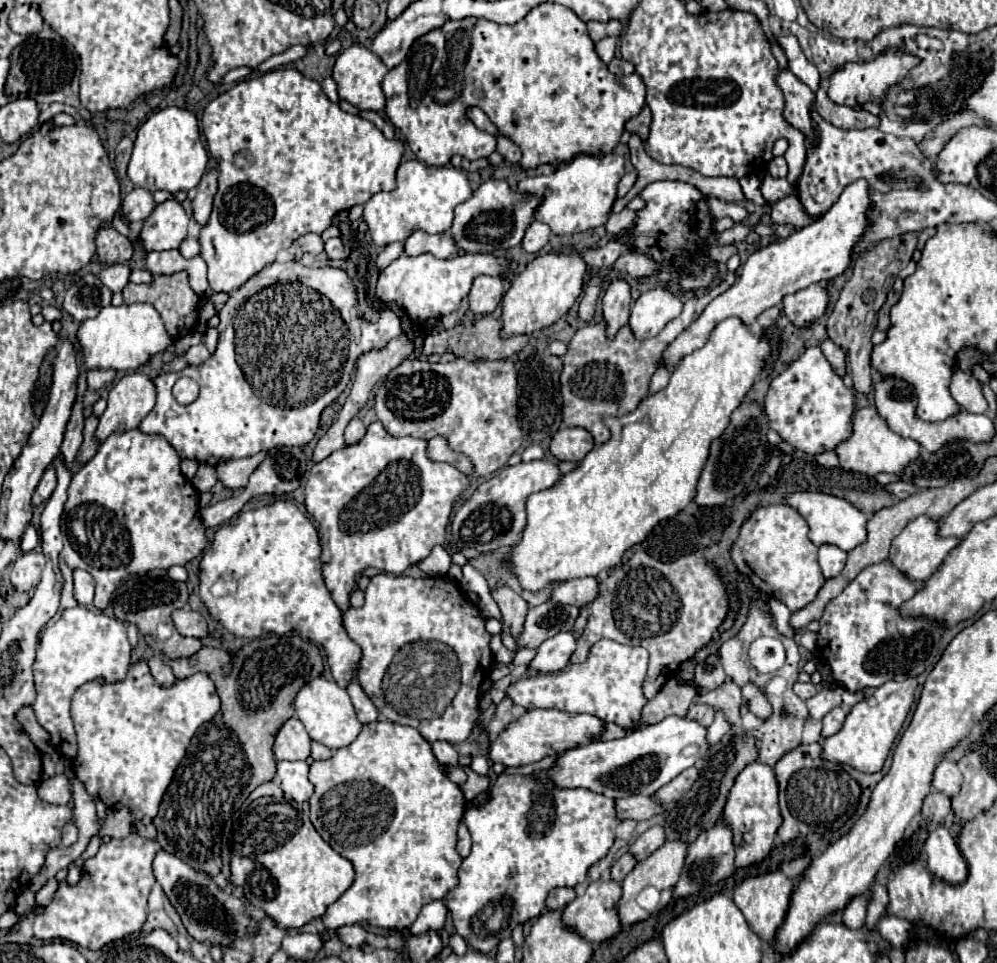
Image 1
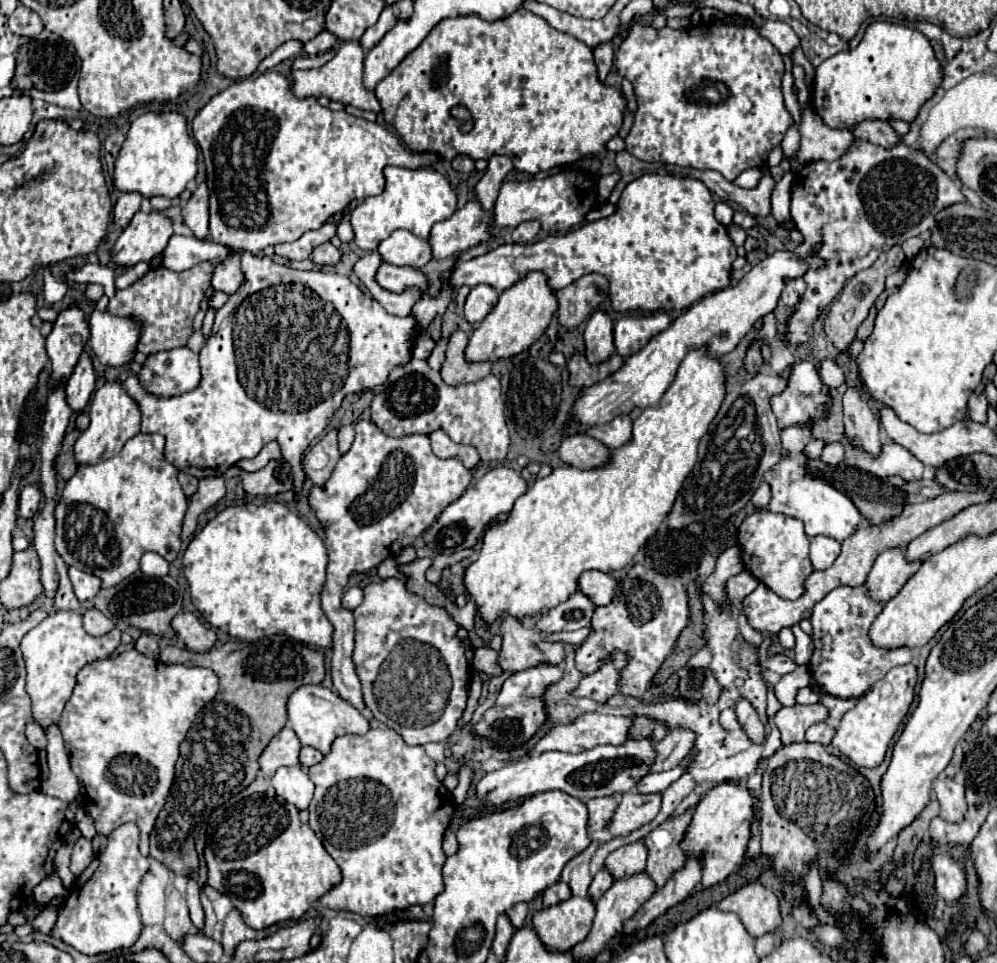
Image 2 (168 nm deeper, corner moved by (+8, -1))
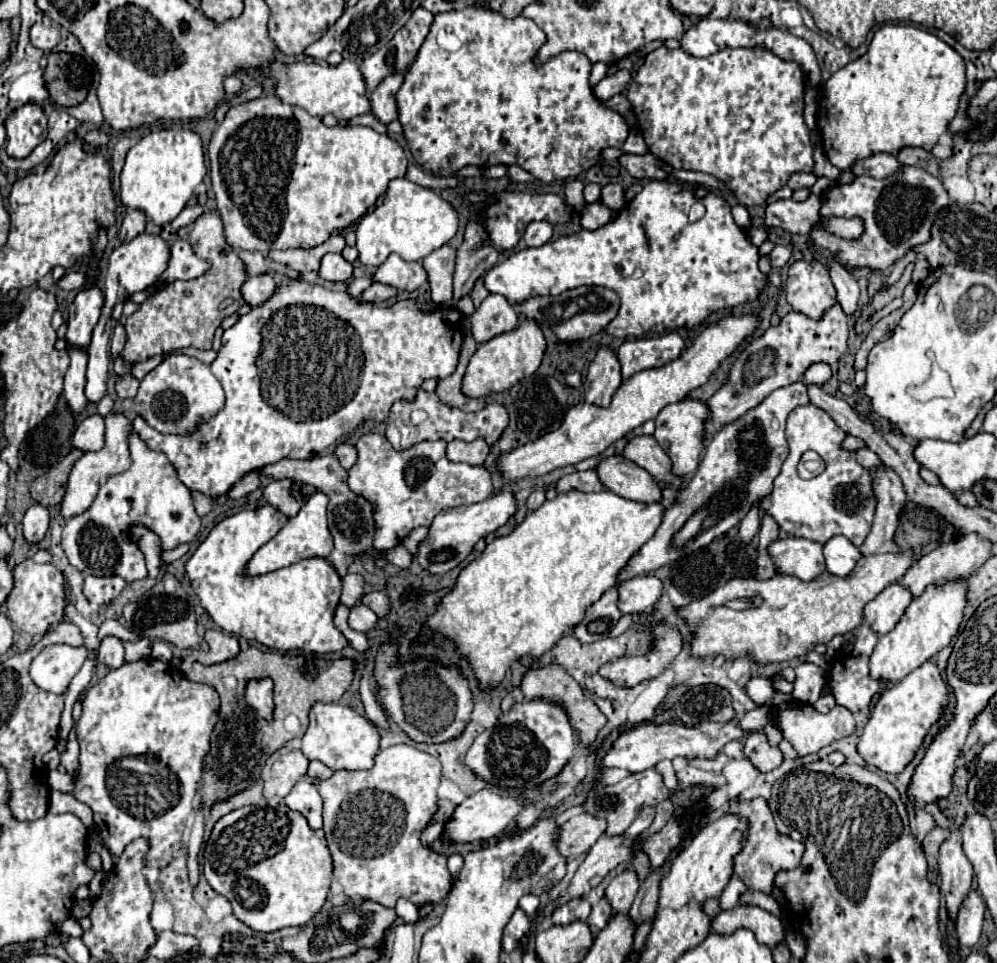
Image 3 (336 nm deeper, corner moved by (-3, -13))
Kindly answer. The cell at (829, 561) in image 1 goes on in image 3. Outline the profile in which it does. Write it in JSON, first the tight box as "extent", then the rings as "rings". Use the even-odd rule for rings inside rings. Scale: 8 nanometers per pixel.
{"extent":[823,536,861,576],"rings":[[[833,536],[825,546],[823,546],[823,552],[825,552],[825,564],[827,564],[827,570],[831,574],[837,574],[837,576],[845,576],[853,570],[853,566],[857,564],[857,560],[861,558],[859,550],[853,546],[851,540],[847,540],[845,536]]]}

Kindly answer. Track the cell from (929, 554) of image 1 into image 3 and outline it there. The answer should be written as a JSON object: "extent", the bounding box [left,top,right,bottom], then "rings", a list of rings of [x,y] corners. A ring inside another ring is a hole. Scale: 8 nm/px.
{"extent":[863,584,913,636],"rings":[[[891,584],[865,606],[863,618],[871,626],[871,630],[883,636],[897,626],[911,600],[913,596],[909,594],[909,590],[899,584]]]}

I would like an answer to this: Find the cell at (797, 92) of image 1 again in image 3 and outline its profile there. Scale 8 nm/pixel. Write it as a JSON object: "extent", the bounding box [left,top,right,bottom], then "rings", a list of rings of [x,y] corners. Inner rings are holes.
{"extent":[851,154,901,180],"rings":[[[873,154],[873,156],[865,158],[865,160],[859,160],[851,170],[853,170],[855,176],[863,176],[865,174],[865,176],[881,180],[881,178],[897,174],[901,170],[901,164],[891,154]]]}

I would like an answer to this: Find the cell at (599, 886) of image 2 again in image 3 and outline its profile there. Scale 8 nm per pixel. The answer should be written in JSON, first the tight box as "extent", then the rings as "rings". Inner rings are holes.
{"extent":[585,898,609,936],"rings":[[[601,898],[599,904],[593,906],[593,910],[585,922],[591,928],[591,934],[597,936],[609,922],[609,902],[605,902],[605,898]]]}

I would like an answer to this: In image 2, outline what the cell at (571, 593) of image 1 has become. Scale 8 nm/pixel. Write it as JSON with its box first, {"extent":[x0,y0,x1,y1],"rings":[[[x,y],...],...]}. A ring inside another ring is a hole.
{"extent":[578,570,616,606],"rings":[[[598,570],[584,572],[578,578],[578,592],[588,596],[594,606],[610,604],[612,596],[614,596],[614,586],[616,586],[616,580],[610,574],[604,574]]]}

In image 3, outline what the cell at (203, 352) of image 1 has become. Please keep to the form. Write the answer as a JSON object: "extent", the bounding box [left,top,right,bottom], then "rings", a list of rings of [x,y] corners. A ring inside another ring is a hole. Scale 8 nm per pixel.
{"extent":[135,354,225,434],"rings":[[[175,354],[165,358],[153,368],[139,386],[135,396],[135,412],[151,428],[161,434],[193,434],[203,420],[213,418],[225,406],[225,392],[211,368],[187,354]]]}

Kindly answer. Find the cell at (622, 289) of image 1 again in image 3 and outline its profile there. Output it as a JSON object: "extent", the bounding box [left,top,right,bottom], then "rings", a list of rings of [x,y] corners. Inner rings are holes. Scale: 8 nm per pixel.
{"extent":[583,348,621,408],"rings":[[[601,348],[589,366],[589,374],[583,386],[585,402],[607,408],[619,386],[621,366],[609,348]]]}

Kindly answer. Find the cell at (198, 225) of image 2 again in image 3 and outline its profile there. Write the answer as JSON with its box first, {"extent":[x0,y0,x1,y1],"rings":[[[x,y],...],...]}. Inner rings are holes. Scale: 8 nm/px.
{"extent":[123,212,247,362],"rings":[[[205,212],[195,220],[189,232],[189,244],[199,258],[211,262],[211,268],[199,278],[167,284],[127,318],[127,344],[123,350],[125,362],[145,362],[153,356],[163,356],[171,350],[189,346],[209,350],[213,332],[219,328],[223,318],[235,314],[245,304],[241,286],[247,280],[247,270],[237,252],[225,242],[223,224],[217,212]]]}

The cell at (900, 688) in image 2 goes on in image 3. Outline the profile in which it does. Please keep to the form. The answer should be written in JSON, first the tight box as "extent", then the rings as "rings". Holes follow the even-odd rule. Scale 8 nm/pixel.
{"extent":[857,660,949,774],"rings":[[[927,660],[923,666],[913,670],[907,678],[903,678],[899,684],[891,686],[879,696],[857,744],[859,756],[867,764],[887,774],[903,772],[905,766],[915,758],[931,726],[943,716],[947,704],[949,704],[947,684],[937,664],[933,660]]]}

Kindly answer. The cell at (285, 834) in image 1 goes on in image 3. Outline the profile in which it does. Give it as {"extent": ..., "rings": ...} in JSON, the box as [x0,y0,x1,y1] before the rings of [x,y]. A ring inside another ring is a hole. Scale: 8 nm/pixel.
{"extent":[203,804,333,934],"rings":[[[285,804],[277,808],[245,806],[221,816],[213,826],[203,850],[203,874],[213,890],[231,902],[235,918],[255,932],[269,934],[285,926],[305,926],[321,910],[329,892],[333,862],[327,846],[309,830],[301,814],[289,810]]]}

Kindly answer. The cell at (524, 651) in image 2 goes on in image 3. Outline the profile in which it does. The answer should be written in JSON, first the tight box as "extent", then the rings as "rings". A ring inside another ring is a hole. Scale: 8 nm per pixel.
{"extent":[521,660,607,748],"rings":[[[535,660],[535,666],[523,676],[523,682],[521,682],[521,690],[525,694],[525,700],[537,700],[537,698],[545,698],[545,700],[551,700],[555,704],[559,704],[567,716],[569,716],[569,722],[573,726],[573,730],[579,734],[579,740],[581,740],[581,746],[583,748],[591,748],[591,744],[597,740],[597,734],[599,730],[607,724],[607,716],[597,708],[597,704],[593,700],[589,700],[581,686],[557,664],[551,664],[551,666],[543,666],[539,660]]]}

